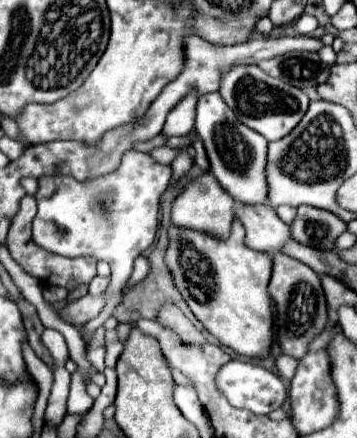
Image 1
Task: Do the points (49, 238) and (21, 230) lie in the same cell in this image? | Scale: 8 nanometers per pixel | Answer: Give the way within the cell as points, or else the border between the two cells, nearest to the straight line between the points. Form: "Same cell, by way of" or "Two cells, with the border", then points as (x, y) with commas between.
Two cells, with the border (34, 196), (36, 199), (36, 215), (32, 222), (34, 242), (38, 246), (44, 247), (47, 251), (62, 255), (63, 257), (77, 258), (85, 256)

